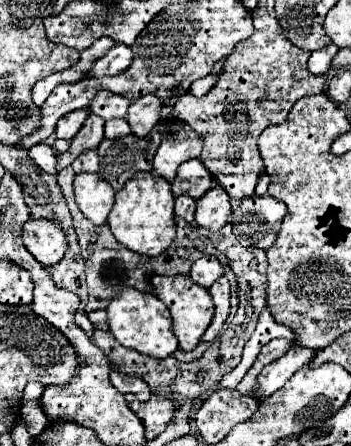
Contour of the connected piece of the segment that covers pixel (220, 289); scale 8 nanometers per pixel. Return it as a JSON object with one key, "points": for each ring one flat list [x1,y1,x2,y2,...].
{"points":[[226,276,218,278,218,280,210,286,210,294,212,294,212,298,214,298,216,312,214,312,212,324,208,326,208,330,206,330,204,336,202,336,202,342,214,340,214,338,220,334,220,330,222,330,226,318,228,318,228,312,230,312,230,284,228,284,228,278,226,278]]}

